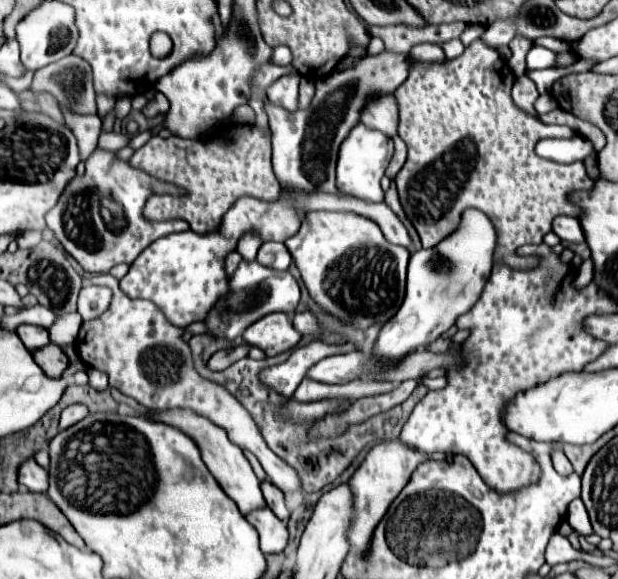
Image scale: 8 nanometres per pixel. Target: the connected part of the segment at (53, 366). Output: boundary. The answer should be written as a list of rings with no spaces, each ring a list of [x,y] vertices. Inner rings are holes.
[[[56,344],[44,346],[42,350],[32,352],[32,356],[44,370],[44,374],[48,374],[50,378],[60,378],[60,374],[64,374],[64,370],[68,368],[68,358]]]

